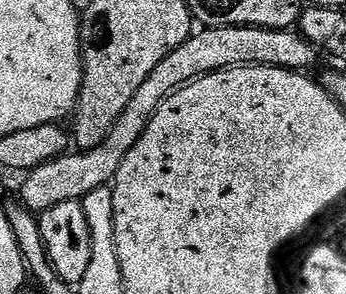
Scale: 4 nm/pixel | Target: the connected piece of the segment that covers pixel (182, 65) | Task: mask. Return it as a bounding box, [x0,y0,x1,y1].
[22,25,321,213]

